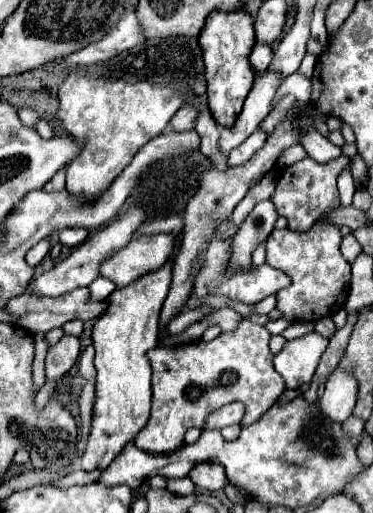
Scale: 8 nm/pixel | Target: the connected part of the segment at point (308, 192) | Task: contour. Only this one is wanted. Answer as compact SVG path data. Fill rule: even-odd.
M343 154L335 160L329 160L325 164L319 164L311 160L309 156L283 168L277 178L277 188L271 196L271 202L275 204L275 210L279 216L285 216L291 230L305 232L309 230L321 214L333 210L339 206L339 192L337 192L337 176L343 172L343 168L349 164L349 158Z

